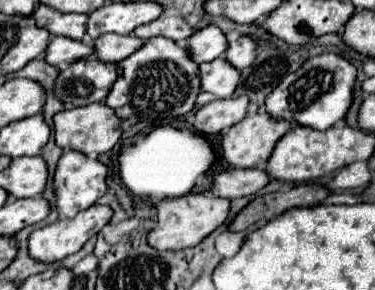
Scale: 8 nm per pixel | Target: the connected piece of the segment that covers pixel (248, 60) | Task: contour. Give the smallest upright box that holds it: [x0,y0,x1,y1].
[226,36,256,70]

